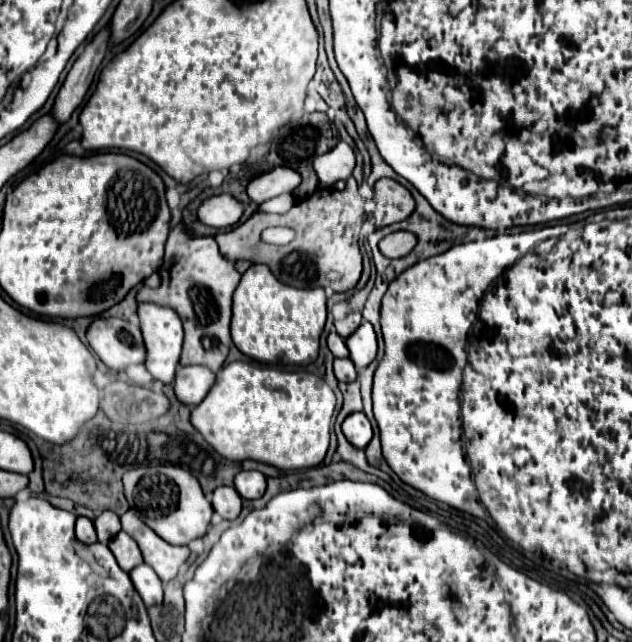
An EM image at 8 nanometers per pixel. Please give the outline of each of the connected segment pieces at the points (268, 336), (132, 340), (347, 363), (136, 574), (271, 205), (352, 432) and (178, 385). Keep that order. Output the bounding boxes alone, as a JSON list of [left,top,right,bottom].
[[231,264,327,364],[87,318,147,370],[335,358,357,382],[129,564,163,606],[259,194,295,214],[343,412,373,448],[175,366,215,406]]

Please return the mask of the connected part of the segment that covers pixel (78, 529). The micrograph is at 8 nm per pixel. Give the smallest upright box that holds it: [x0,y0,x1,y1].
[75,518,97,544]

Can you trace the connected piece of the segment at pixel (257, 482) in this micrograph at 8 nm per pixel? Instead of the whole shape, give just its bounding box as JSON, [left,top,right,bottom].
[235,472,265,500]

